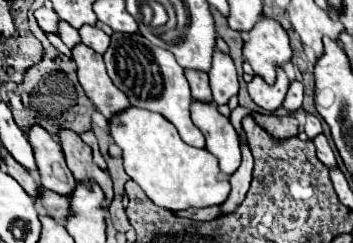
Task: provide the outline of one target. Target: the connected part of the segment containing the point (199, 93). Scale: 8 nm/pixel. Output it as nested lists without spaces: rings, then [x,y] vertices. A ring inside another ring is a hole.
[[[186,69],[186,79],[190,83],[192,89],[192,97],[198,101],[212,101],[212,93],[210,93],[210,85],[208,85],[208,73],[196,71],[196,69]]]

